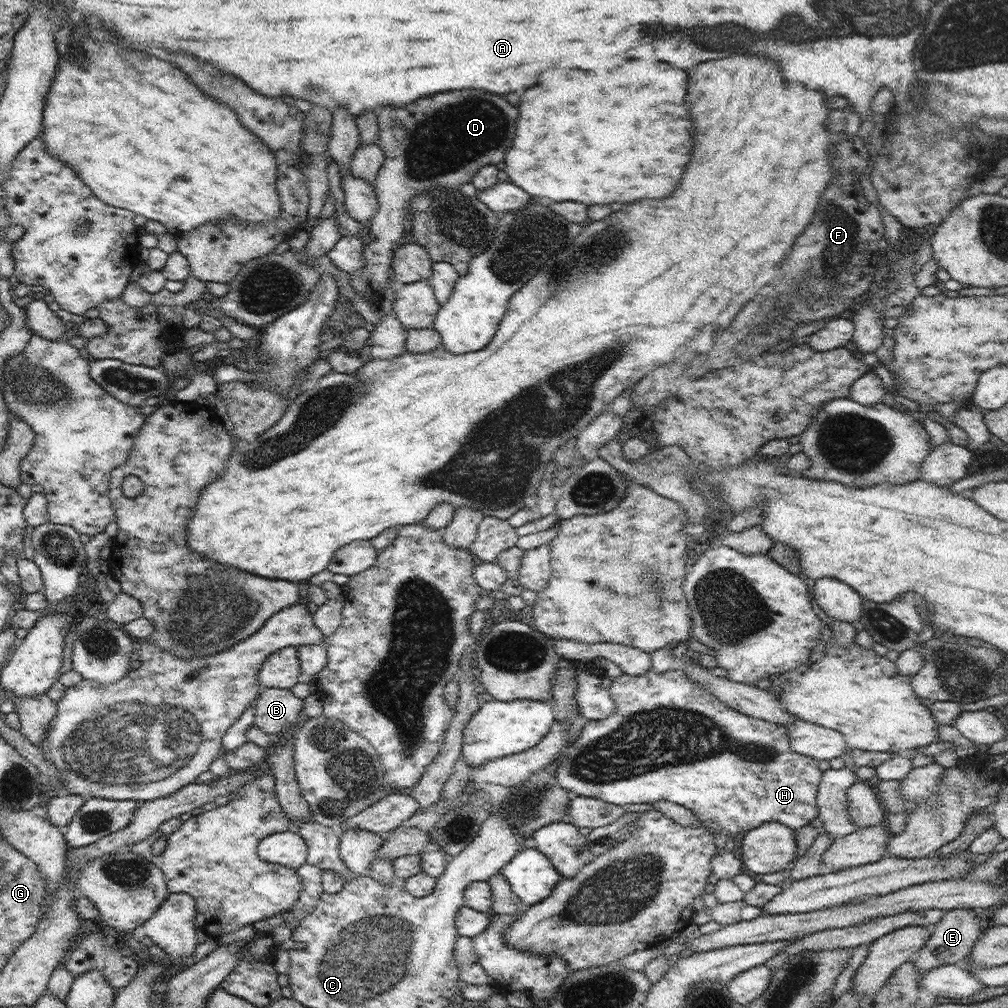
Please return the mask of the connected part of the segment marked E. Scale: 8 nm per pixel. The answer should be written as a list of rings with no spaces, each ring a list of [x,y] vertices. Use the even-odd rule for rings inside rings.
[[[961,908],[945,911],[943,917],[931,927],[931,931],[930,938],[920,951],[920,957],[913,962],[921,975],[937,966],[963,963],[963,960],[971,953],[976,941],[980,939],[984,927],[973,909]]]

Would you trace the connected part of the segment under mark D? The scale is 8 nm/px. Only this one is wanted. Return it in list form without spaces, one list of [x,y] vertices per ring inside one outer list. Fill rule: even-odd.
[[[452,90],[428,96],[424,100],[416,100],[408,106],[383,106],[377,115],[379,122],[379,145],[384,151],[385,159],[380,167],[375,182],[378,210],[376,216],[371,219],[370,237],[366,238],[363,251],[366,259],[365,267],[358,272],[350,273],[352,288],[364,295],[363,299],[371,302],[380,302],[383,299],[384,290],[388,288],[388,277],[394,280],[392,274],[393,251],[398,248],[398,240],[406,233],[404,229],[404,217],[410,215],[410,204],[416,194],[434,190],[434,188],[454,188],[462,184],[472,182],[480,168],[486,165],[496,165],[504,160],[506,150],[512,146],[514,134],[516,134],[516,118],[518,108],[508,104],[506,98],[498,94],[490,94],[484,90]]]

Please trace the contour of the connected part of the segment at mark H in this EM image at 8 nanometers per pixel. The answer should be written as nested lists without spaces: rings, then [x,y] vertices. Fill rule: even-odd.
[[[650,668],[642,676],[630,676],[630,674],[622,673],[622,676],[612,680],[610,694],[615,703],[614,714],[604,721],[588,720],[586,726],[580,730],[578,738],[574,739],[569,747],[566,747],[567,752],[560,756],[555,774],[556,782],[561,788],[568,790],[571,795],[600,799],[622,807],[626,804],[654,804],[664,800],[689,808],[706,828],[724,830],[729,834],[749,831],[770,821],[785,824],[792,830],[797,831],[819,816],[816,796],[823,771],[818,768],[817,759],[798,754],[792,750],[786,727],[774,724],[774,722],[766,722],[766,720],[746,716],[746,714],[734,710],[716,699],[708,689],[704,689],[698,683],[688,679],[682,670],[668,670],[657,674],[652,672],[652,668]]]

